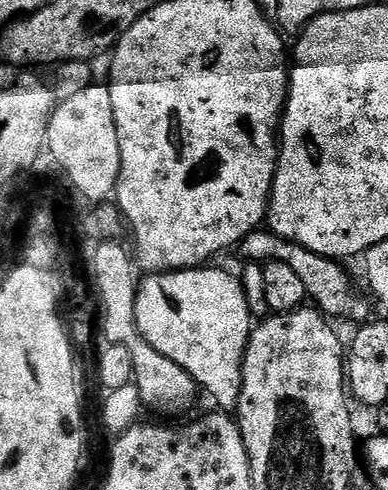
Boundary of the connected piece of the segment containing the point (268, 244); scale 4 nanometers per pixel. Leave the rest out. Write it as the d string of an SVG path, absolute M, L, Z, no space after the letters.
M269 228L256 229L247 238L243 238L240 243L241 250L246 262L289 264L300 275L300 281L304 283L309 301L331 319L343 318L346 322L354 322L353 324L365 324L371 321L371 299L365 293L362 295L354 287L354 282L350 279L349 272L342 267L345 265L341 261L325 258L304 248L298 242L276 236L274 231Z

